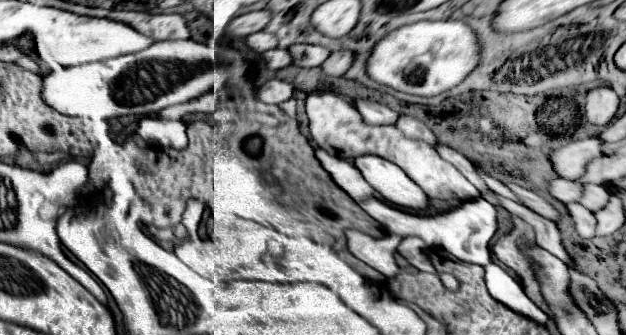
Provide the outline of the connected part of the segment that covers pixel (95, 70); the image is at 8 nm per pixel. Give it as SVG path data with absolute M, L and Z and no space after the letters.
M192 39L158 41L144 51L120 55L110 61L54 69L44 77L42 99L56 111L72 117L112 119L122 115L152 115L210 91L216 85L218 67L218 55L210 45Z

